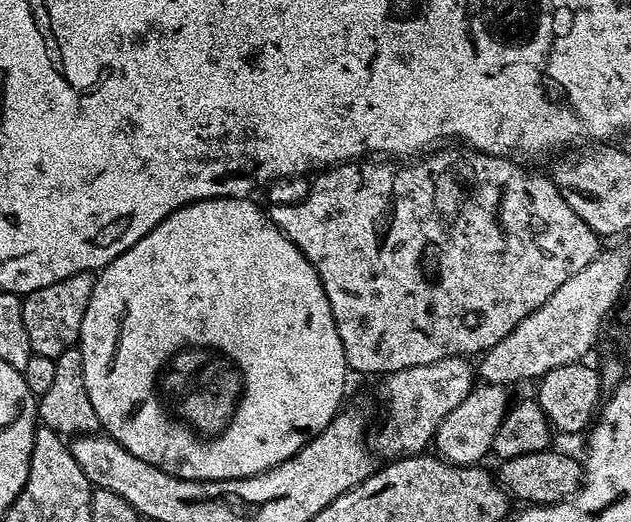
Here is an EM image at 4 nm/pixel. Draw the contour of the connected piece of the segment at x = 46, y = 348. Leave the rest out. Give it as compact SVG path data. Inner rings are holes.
M79 272L75 276L67 276L67 280L47 284L47 288L39 288L24 295L21 304L23 328L27 328L27 340L34 354L55 360L80 343L83 312L87 312L87 300L91 300L91 292L96 283L96 277L92 273Z

